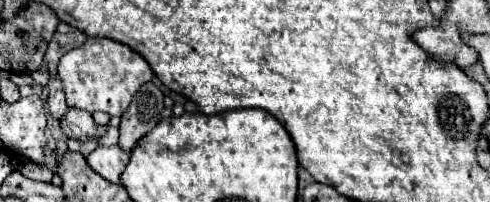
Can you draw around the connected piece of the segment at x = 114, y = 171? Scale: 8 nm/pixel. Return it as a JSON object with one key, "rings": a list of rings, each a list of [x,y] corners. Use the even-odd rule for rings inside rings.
{"rings":[[[117,144],[115,146],[97,146],[89,156],[87,156],[87,164],[101,174],[105,180],[109,182],[119,182],[121,172],[125,170],[129,162],[129,154],[125,154]]]}

